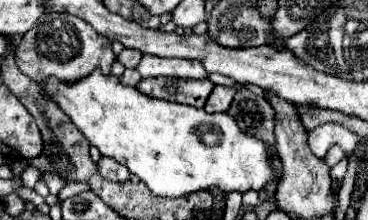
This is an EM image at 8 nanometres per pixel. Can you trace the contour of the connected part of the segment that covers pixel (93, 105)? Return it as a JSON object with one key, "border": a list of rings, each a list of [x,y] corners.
{"border":[[[94,69],[90,75],[78,79],[78,83],[64,83],[60,79],[52,79],[48,77],[46,83],[42,85],[42,93],[44,93],[44,99],[56,103],[68,117],[70,121],[82,131],[82,135],[90,141],[90,145],[94,145],[104,157],[110,157],[110,159],[116,159],[118,163],[122,163],[132,175],[136,175],[142,183],[146,183],[146,187],[158,195],[158,197],[182,197],[182,195],[188,195],[188,193],[194,193],[194,191],[202,191],[202,189],[220,189],[222,193],[232,193],[232,191],[248,191],[248,189],[254,189],[254,191],[260,191],[270,179],[272,179],[272,169],[268,167],[268,151],[264,147],[264,143],[260,143],[258,139],[252,139],[248,135],[244,135],[238,127],[236,127],[236,121],[228,115],[228,113],[206,113],[204,109],[196,109],[196,107],[190,107],[190,105],[182,105],[182,103],[172,103],[172,101],[162,101],[162,99],[154,99],[154,97],[148,97],[144,93],[140,93],[136,87],[126,87],[120,83],[118,77],[114,75],[102,75],[100,69]]]}

